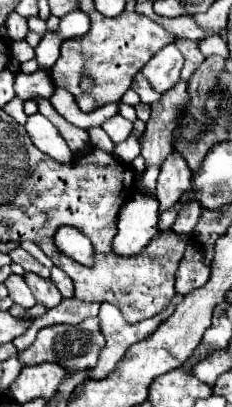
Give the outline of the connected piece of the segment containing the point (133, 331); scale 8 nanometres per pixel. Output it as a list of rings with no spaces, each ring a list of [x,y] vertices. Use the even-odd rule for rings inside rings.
[[[176,294],[162,313],[134,325],[126,323],[118,307],[114,307],[112,303],[102,303],[98,319],[100,319],[100,329],[106,337],[106,345],[100,353],[98,365],[90,371],[90,379],[106,379],[106,375],[110,375],[110,371],[114,371],[114,367],[118,365],[118,359],[122,359],[122,355],[128,351],[128,347],[150,337],[158,329],[158,325],[174,313],[174,309],[183,298],[184,296]]]

